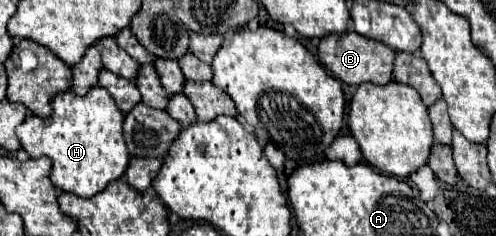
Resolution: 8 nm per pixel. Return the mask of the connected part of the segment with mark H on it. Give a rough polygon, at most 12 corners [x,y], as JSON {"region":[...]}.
{"region":[[104,87],[52,97],[16,127],[50,181],[92,197],[128,165],[124,113]]}

